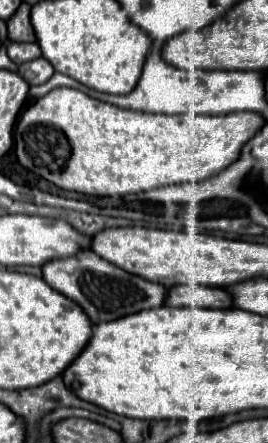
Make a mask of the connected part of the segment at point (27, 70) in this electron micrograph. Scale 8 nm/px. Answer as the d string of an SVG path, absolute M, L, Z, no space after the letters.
M38 58L38 60L32 60L32 62L24 62L18 66L18 74L30 84L30 86L36 86L36 84L44 84L52 74L54 74L54 68L48 60L44 58Z

